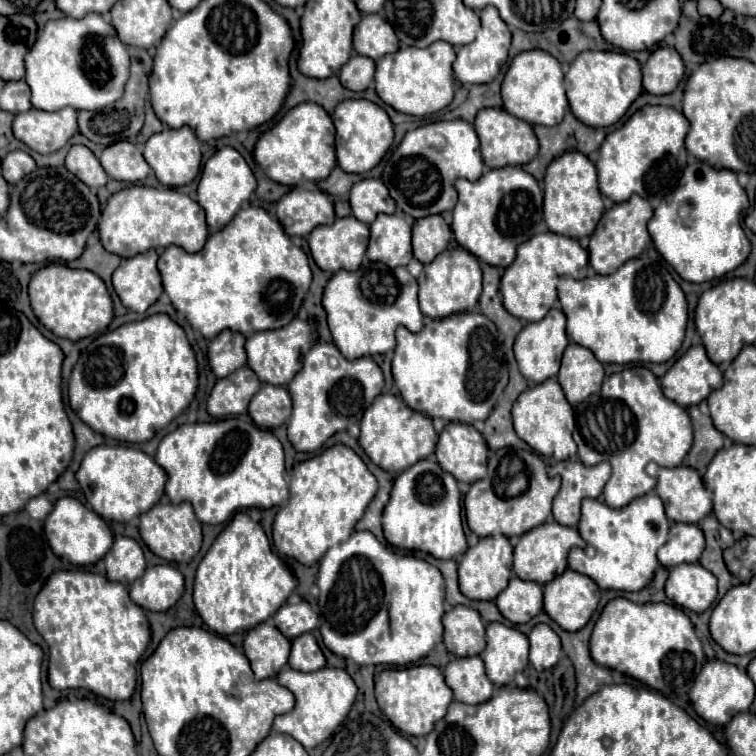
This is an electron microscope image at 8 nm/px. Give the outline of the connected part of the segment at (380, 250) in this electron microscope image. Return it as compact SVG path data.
M401 210L395 214L379 214L369 226L371 240L367 258L383 262L389 268L407 266L413 260L412 226L414 219Z

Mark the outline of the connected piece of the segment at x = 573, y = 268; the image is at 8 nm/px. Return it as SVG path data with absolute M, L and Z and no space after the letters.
M541 232L529 238L527 242L519 244L515 262L505 270L501 278L503 306L507 308L509 314L523 318L527 322L541 320L557 300L555 272L559 276L563 274L563 276L573 276L573 278L585 278L587 268L589 268L589 252L579 244L579 240L569 238L569 236L559 236L555 232Z

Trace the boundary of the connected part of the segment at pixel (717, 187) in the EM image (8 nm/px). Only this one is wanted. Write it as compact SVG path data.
M695 162L683 170L677 190L655 208L649 234L661 257L683 280L707 282L735 270L747 260L749 240L741 228L747 206L749 198L733 170Z

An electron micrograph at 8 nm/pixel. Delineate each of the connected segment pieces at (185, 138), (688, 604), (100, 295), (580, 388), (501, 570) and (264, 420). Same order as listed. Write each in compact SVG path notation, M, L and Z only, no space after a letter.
M183 126L179 130L173 128L163 128L161 132L153 134L143 148L143 156L147 164L153 168L157 180L165 186L183 186L195 180L201 168L201 148L197 136L191 132L191 128Z
M699 562L679 564L667 578L665 594L673 604L701 614L717 596L715 576L711 576L711 572L707 572L707 568L703 568Z
M47 264L33 274L29 282L31 308L37 320L53 334L67 340L81 340L103 332L113 320L113 302L105 282L91 270L69 268L65 264Z
M571 342L561 360L559 370L559 384L571 404L583 402L587 396L599 392L603 384L603 364L595 360L595 354L589 348L583 348Z
M495 534L481 538L475 546L471 546L463 554L463 562L459 560L459 586L461 592L471 600L495 600L497 594L507 588L511 578L511 564L513 564L513 546L507 536Z
M263 384L249 404L249 416L259 428L281 426L291 416L291 394L285 386Z

